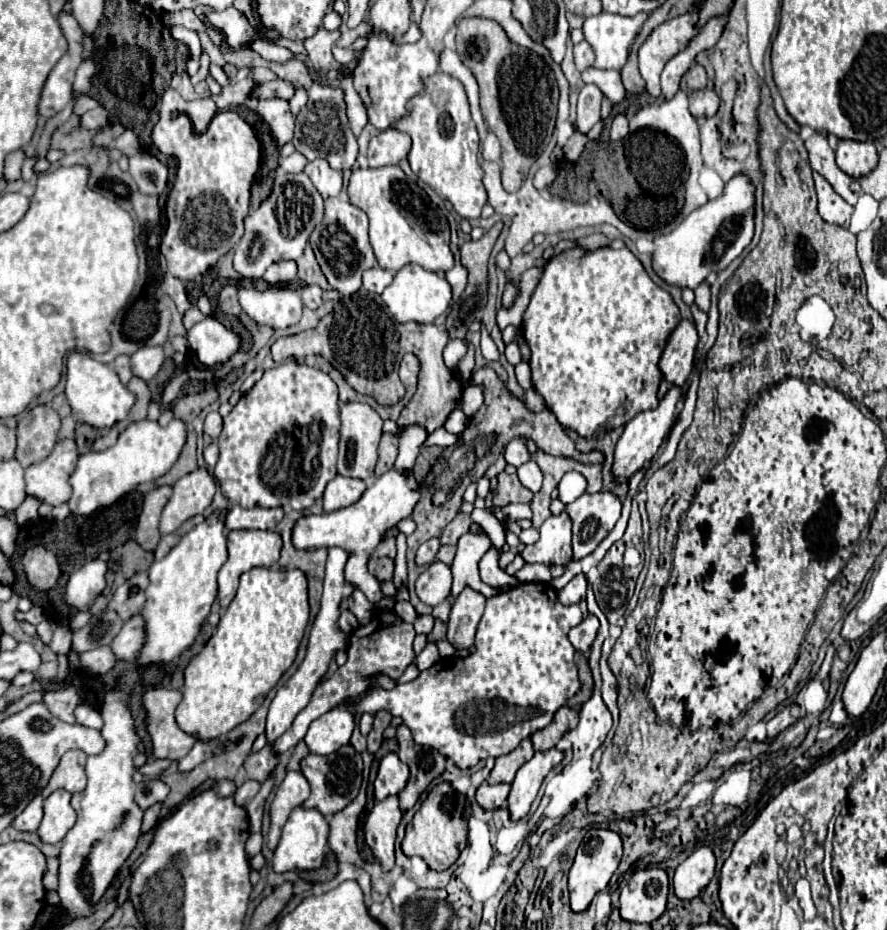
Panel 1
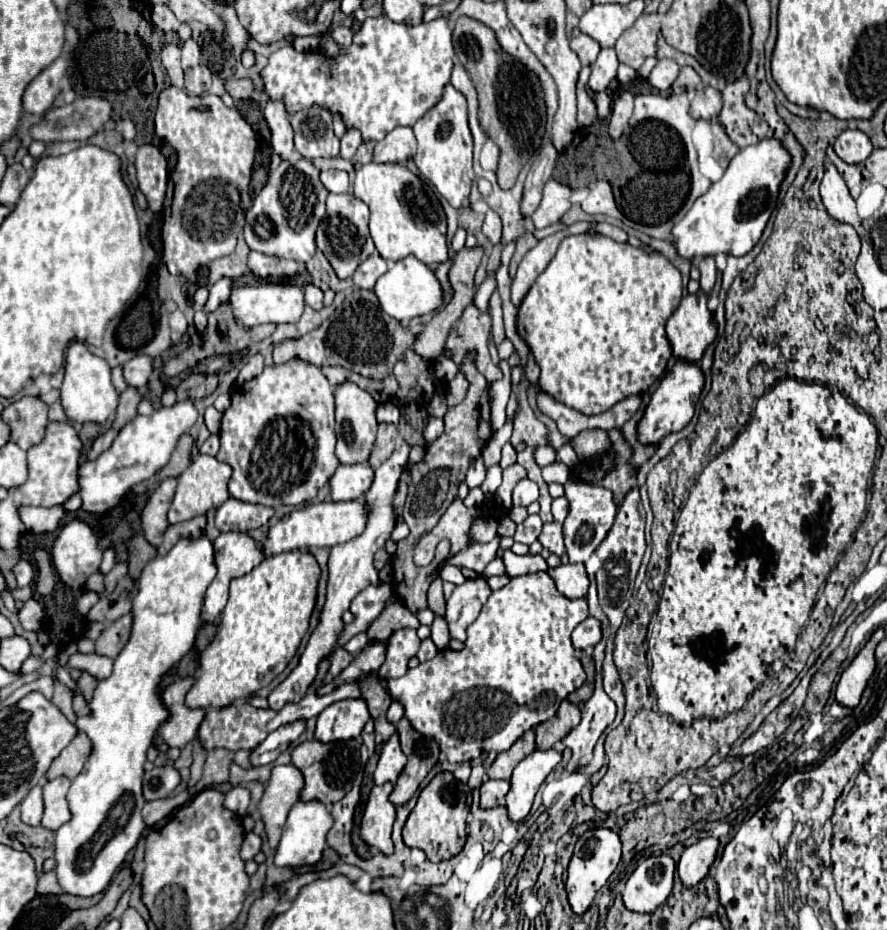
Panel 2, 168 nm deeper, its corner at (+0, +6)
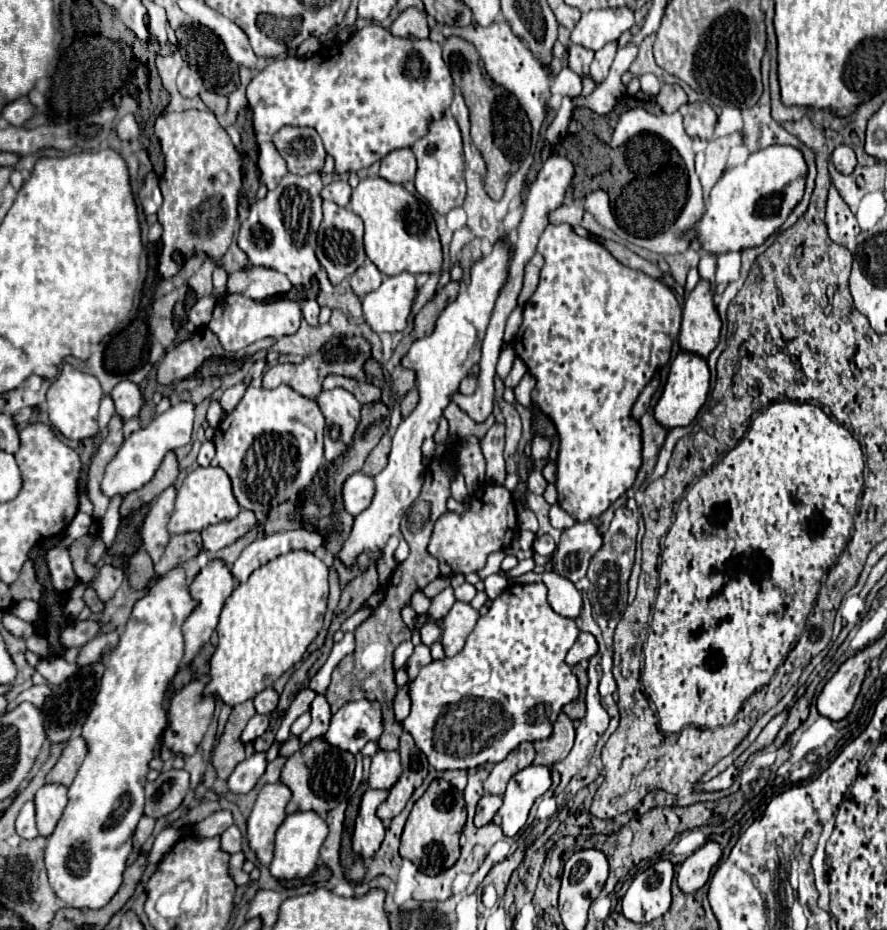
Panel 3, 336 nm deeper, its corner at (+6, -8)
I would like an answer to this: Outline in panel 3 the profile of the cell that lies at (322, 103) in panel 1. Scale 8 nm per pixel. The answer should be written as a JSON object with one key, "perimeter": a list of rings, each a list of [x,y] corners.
{"perimeter":[[[285,126],[273,136],[273,144],[285,158],[289,172],[311,174],[319,172],[325,164],[325,148],[321,136],[313,128]]]}

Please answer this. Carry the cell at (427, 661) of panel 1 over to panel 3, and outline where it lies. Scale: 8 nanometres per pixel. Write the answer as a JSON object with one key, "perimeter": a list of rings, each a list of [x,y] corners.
{"perimeter":[[[421,644],[421,646],[417,646],[417,648],[415,648],[415,652],[411,654],[411,658],[407,660],[407,666],[405,666],[405,670],[407,670],[409,678],[413,680],[413,678],[417,676],[417,672],[419,672],[423,666],[431,664],[431,662],[433,662],[433,658],[431,658],[431,652],[429,652],[429,648]]]}

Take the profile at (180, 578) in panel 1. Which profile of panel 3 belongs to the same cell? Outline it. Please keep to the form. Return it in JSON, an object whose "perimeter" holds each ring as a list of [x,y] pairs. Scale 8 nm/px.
{"perimeter":[[[183,566],[171,568],[165,576],[155,576],[149,584],[147,594],[135,602],[119,646],[109,654],[95,706],[89,712],[81,732],[89,752],[73,784],[69,786],[69,802],[57,828],[47,838],[45,848],[45,866],[51,888],[57,898],[71,908],[99,910],[113,898],[113,894],[121,886],[121,874],[127,866],[129,854],[133,852],[133,832],[139,818],[143,816],[143,788],[147,782],[149,760],[153,758],[153,748],[167,726],[167,716],[163,710],[165,690],[177,674],[183,658],[181,626],[185,618],[197,608],[197,604],[199,602],[189,592]]]}

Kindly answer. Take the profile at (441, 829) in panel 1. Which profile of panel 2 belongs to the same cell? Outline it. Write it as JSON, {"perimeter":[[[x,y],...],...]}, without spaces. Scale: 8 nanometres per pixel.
{"perimeter":[[[439,772],[419,794],[415,808],[411,810],[405,828],[403,842],[411,848],[421,848],[431,862],[441,862],[457,856],[465,844],[465,818],[471,808],[471,790],[459,782],[451,772]]]}

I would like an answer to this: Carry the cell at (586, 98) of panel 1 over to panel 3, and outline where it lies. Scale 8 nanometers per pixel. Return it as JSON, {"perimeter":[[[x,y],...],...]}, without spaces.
{"perimeter":[[[617,42],[607,44],[605,48],[601,48],[601,50],[595,52],[595,60],[593,60],[593,64],[591,64],[591,78],[593,78],[597,84],[601,84],[601,82],[607,78],[609,68],[611,68],[613,58],[615,58],[615,52],[617,52]]]}

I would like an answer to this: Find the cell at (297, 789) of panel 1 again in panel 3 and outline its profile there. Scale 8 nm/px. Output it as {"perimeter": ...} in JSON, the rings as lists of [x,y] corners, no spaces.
{"perimeter":[[[283,782],[265,784],[247,820],[247,840],[259,862],[269,866],[273,860],[275,832],[285,820],[285,806],[291,800],[291,790]]]}

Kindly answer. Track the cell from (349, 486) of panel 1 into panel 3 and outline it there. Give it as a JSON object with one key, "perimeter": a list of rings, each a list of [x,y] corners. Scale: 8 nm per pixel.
{"perimeter":[[[355,472],[351,474],[345,484],[343,484],[343,506],[345,510],[351,514],[351,516],[357,516],[359,512],[363,512],[371,500],[373,500],[373,478],[371,476],[365,476],[361,472]]]}

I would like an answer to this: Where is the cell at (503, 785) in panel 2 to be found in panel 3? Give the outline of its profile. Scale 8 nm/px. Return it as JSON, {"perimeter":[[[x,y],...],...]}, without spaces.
{"perimeter":[[[483,796],[477,804],[475,812],[475,826],[485,826],[493,820],[497,810],[501,808],[501,796]]]}

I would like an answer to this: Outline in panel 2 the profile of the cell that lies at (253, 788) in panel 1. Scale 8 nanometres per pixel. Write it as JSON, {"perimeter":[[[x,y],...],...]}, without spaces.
{"perimeter":[[[235,786],[231,788],[227,794],[225,794],[225,802],[223,806],[239,816],[245,816],[247,812],[247,806],[249,806],[249,790],[241,788],[241,786]]]}

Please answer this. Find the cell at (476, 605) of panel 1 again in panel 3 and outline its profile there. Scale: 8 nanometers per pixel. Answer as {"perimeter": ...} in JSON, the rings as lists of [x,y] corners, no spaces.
{"perimeter":[[[455,602],[451,612],[445,618],[445,630],[443,630],[443,650],[447,656],[455,656],[457,652],[461,652],[461,648],[465,646],[465,640],[469,636],[469,632],[475,628],[479,620],[479,612],[467,604],[467,602]]]}

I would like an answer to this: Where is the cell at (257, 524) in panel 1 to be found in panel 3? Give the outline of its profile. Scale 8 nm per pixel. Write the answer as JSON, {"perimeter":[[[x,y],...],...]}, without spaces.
{"perimeter":[[[241,510],[235,518],[207,526],[201,536],[203,536],[203,548],[205,550],[221,550],[225,546],[231,546],[237,538],[245,536],[251,528],[257,526],[257,518],[249,510]]]}

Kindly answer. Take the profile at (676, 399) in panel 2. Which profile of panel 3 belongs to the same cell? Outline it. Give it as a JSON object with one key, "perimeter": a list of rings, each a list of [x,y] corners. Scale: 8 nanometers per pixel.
{"perimeter":[[[679,352],[677,358],[671,362],[669,376],[663,388],[663,394],[659,402],[655,404],[655,420],[663,428],[679,428],[679,426],[689,426],[693,418],[697,416],[699,408],[705,404],[709,392],[709,368],[707,362],[691,352]]]}

